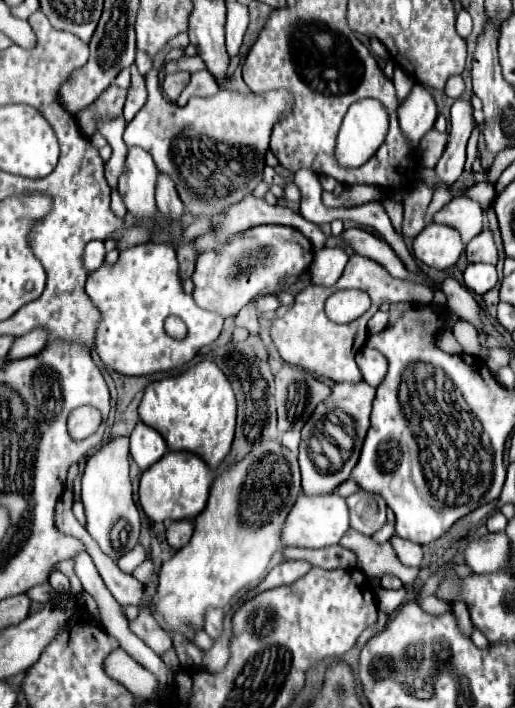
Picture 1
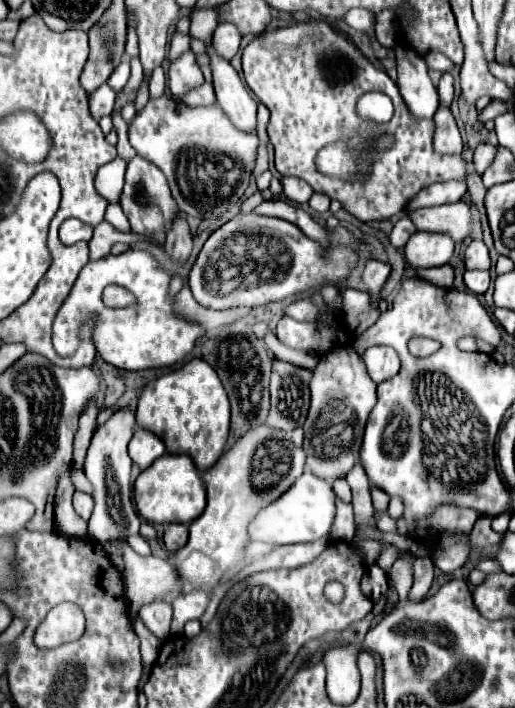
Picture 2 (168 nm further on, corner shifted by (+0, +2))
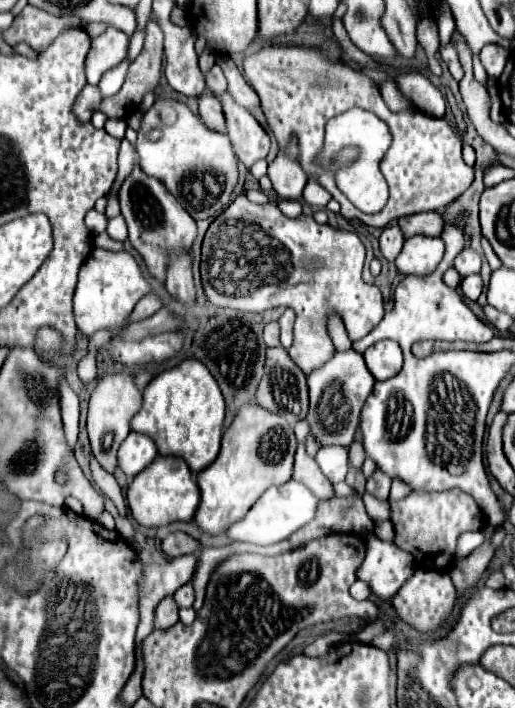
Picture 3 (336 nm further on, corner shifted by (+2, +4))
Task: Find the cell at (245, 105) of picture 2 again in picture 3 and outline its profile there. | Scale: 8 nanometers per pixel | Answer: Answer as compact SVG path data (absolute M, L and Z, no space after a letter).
M229 92L219 96L221 104L223 104L223 112L227 118L227 134L229 140L233 144L233 150L237 154L237 158L251 168L253 162L261 160L267 156L269 152L269 134L261 128L261 124L253 118L253 114L239 106Z

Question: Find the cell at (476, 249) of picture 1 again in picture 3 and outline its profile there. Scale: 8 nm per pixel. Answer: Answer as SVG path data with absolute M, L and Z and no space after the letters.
M469 246L461 250L461 254L455 258L455 270L459 272L461 278L469 276L469 274L477 274L481 268L481 258L475 250L471 250Z

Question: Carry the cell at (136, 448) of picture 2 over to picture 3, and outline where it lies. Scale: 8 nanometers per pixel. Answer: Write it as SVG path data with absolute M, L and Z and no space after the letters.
M131 432L121 448L117 450L117 466L125 472L125 476L131 480L133 476L137 476L143 468L147 468L153 458L157 456L157 448L153 444L153 440L149 436Z

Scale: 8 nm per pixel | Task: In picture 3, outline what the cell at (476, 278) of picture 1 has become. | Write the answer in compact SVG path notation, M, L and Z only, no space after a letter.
M471 274L471 276L461 280L461 292L463 292L463 296L467 300L475 302L479 298L479 294L481 294L481 288L483 288L483 280L481 280L479 274Z

